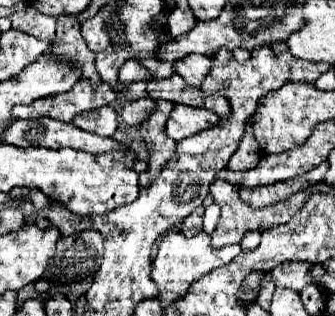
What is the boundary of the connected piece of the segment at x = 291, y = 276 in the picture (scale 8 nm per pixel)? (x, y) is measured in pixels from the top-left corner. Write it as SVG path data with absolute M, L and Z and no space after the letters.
M287 261L285 265L277 265L273 271L273 281L277 287L301 291L305 285L309 285L309 263L299 261Z

